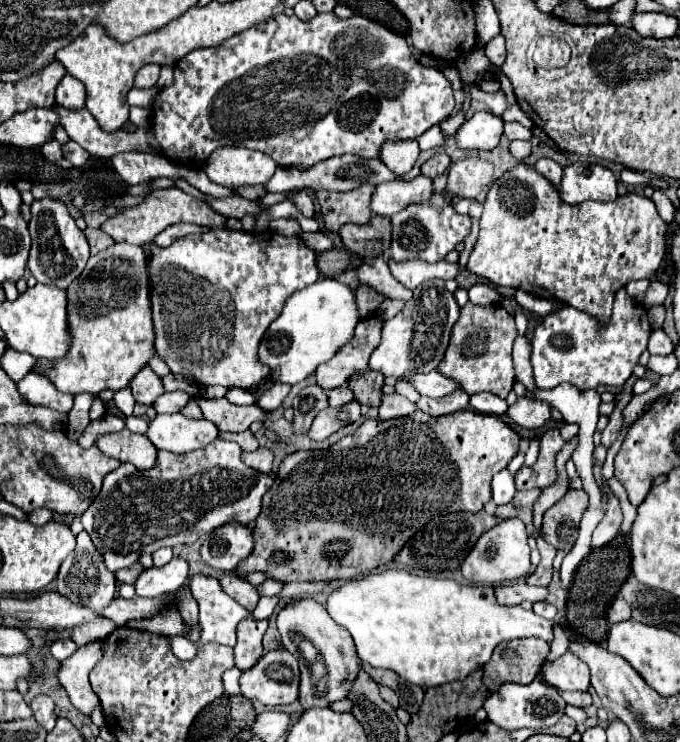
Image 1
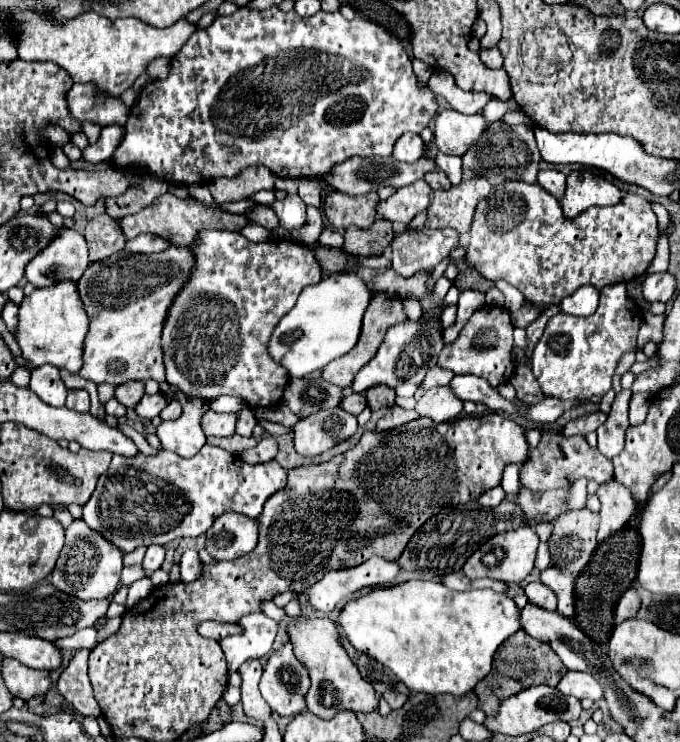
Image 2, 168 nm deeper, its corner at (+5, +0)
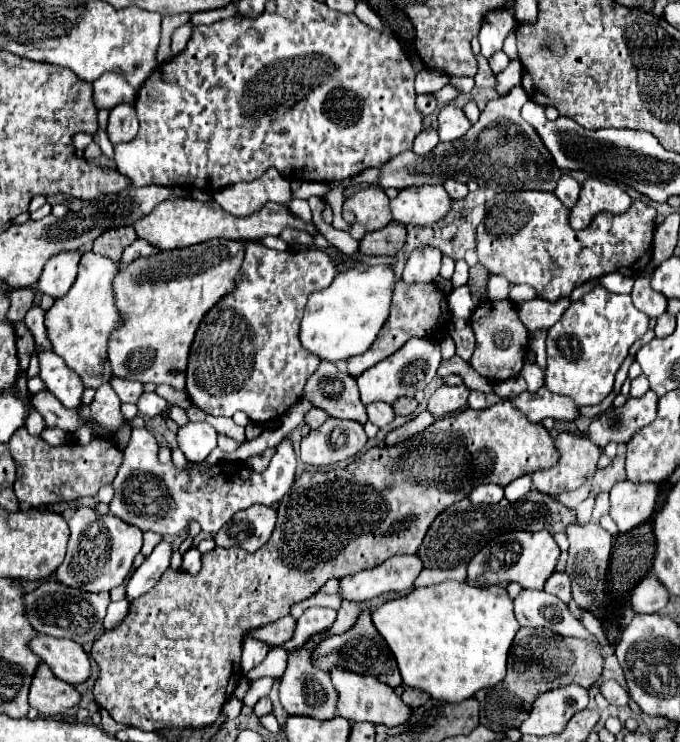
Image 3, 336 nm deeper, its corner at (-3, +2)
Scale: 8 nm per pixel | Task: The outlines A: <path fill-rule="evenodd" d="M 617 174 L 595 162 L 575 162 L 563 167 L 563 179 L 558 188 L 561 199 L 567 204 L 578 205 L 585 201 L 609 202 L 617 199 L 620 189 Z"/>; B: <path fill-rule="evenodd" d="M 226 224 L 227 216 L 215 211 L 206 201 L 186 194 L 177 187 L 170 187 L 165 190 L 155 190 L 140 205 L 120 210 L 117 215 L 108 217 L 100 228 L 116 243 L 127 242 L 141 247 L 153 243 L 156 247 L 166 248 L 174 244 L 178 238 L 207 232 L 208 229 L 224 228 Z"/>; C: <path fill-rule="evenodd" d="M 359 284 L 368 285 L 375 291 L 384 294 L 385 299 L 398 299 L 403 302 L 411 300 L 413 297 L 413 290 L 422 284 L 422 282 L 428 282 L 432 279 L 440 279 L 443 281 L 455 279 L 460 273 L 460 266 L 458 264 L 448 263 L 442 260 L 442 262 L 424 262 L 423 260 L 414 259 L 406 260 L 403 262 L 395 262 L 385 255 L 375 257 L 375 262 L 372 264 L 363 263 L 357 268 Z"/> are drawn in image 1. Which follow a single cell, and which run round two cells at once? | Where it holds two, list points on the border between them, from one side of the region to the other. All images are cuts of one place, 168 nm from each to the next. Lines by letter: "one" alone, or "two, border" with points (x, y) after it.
A: one
B: two, border (208, 228), (195, 223), (173, 223), (165, 227), (152, 242)
C: two, border (387, 257), (386, 262), (390, 273), (412, 291)

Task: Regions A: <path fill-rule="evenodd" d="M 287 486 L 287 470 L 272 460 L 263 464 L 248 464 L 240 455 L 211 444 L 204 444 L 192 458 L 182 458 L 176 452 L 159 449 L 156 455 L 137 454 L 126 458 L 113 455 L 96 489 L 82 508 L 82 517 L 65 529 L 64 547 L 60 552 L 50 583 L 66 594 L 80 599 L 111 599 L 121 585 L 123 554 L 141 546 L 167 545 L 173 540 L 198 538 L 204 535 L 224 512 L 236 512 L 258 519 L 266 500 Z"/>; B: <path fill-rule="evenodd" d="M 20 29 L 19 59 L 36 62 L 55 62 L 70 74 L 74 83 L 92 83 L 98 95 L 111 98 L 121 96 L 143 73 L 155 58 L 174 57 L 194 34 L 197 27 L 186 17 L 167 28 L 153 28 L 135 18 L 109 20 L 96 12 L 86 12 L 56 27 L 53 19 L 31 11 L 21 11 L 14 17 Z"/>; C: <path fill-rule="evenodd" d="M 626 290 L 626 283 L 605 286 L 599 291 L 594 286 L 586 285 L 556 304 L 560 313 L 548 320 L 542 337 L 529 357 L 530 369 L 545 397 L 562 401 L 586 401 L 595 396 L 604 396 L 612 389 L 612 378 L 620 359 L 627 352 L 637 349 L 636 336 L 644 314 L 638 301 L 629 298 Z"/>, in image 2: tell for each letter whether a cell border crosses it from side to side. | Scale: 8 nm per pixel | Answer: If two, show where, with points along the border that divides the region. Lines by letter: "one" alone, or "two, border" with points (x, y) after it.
A: two, border (81, 518), (90, 528), (98, 531), (123, 553)
B: one
C: two, border (599, 291), (596, 309), (590, 314), (581, 316), (565, 312), (560, 313)

